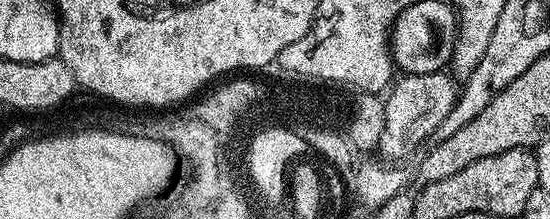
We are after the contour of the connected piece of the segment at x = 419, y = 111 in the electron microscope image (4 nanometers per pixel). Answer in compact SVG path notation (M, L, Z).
M446 70L420 75L404 74L402 78L400 83L398 80L386 92L383 104L385 129L381 133L381 141L377 148L378 154L383 154L380 156L391 161L403 161L399 159L413 154L426 139L430 140L434 136L437 125L441 125L441 121L449 117L449 109L455 107L457 98L456 80Z

